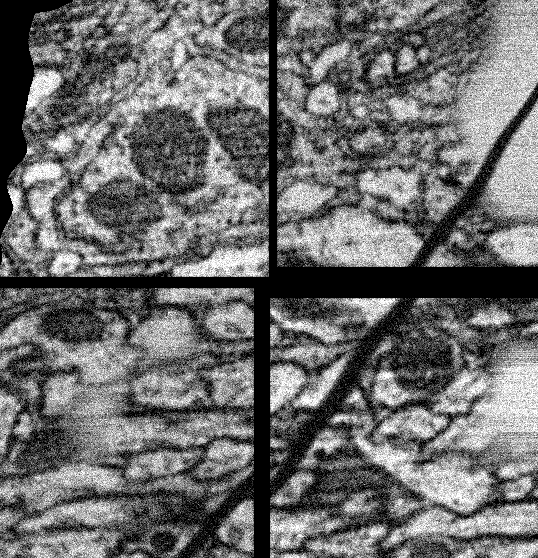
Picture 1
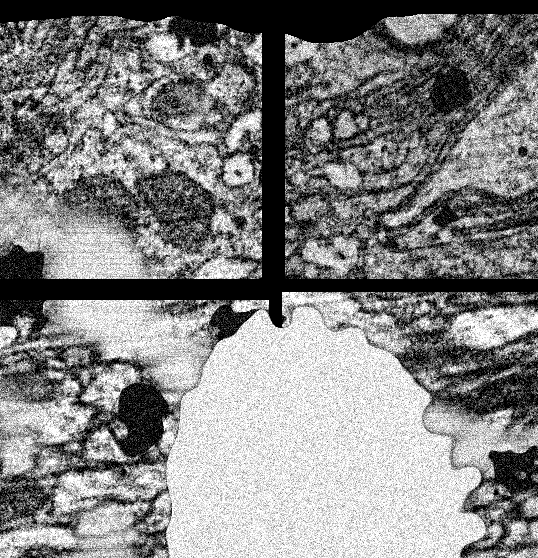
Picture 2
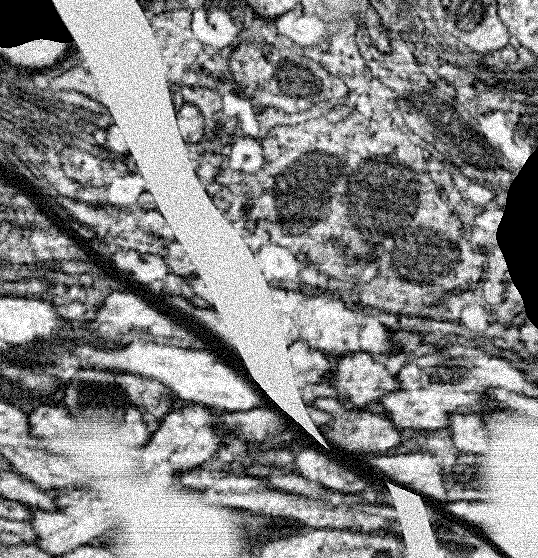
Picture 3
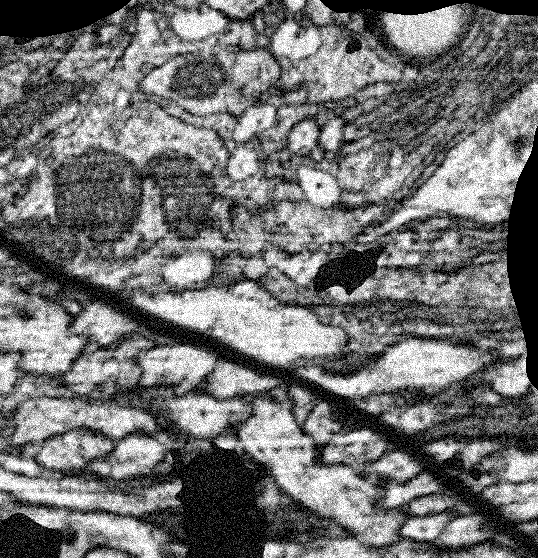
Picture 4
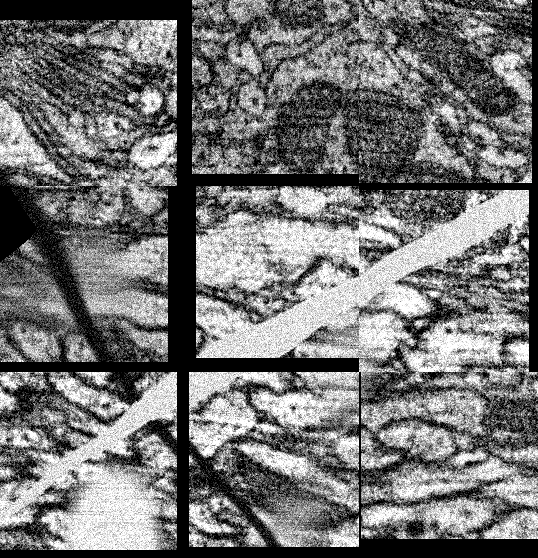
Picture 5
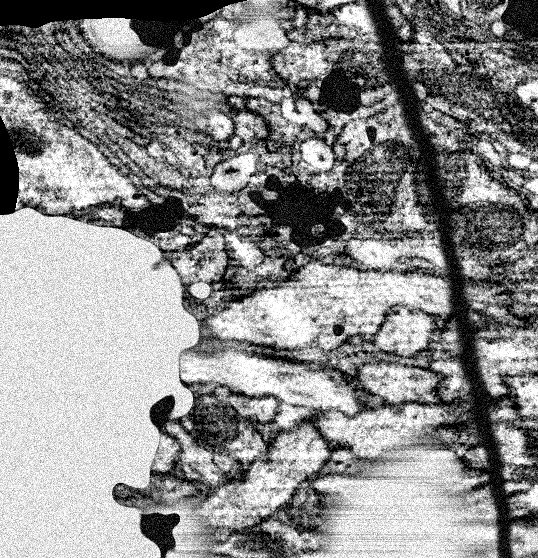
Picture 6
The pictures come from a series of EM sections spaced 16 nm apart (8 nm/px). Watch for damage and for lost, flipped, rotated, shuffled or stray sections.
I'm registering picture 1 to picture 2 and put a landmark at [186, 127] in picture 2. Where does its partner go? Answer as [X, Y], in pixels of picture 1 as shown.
[260, 63]

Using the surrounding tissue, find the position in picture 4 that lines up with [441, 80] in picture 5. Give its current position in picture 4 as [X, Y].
[39, 130]

